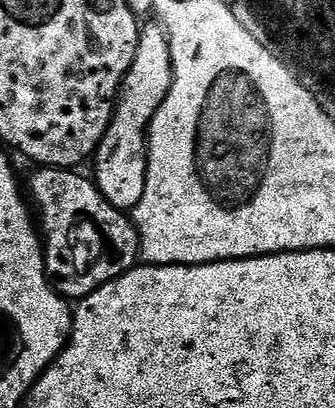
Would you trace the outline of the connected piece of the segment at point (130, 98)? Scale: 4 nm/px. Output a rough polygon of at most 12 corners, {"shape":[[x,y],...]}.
{"shape":[[139,32],[93,181],[117,209],[145,192],[147,131],[173,84],[167,32]]}

